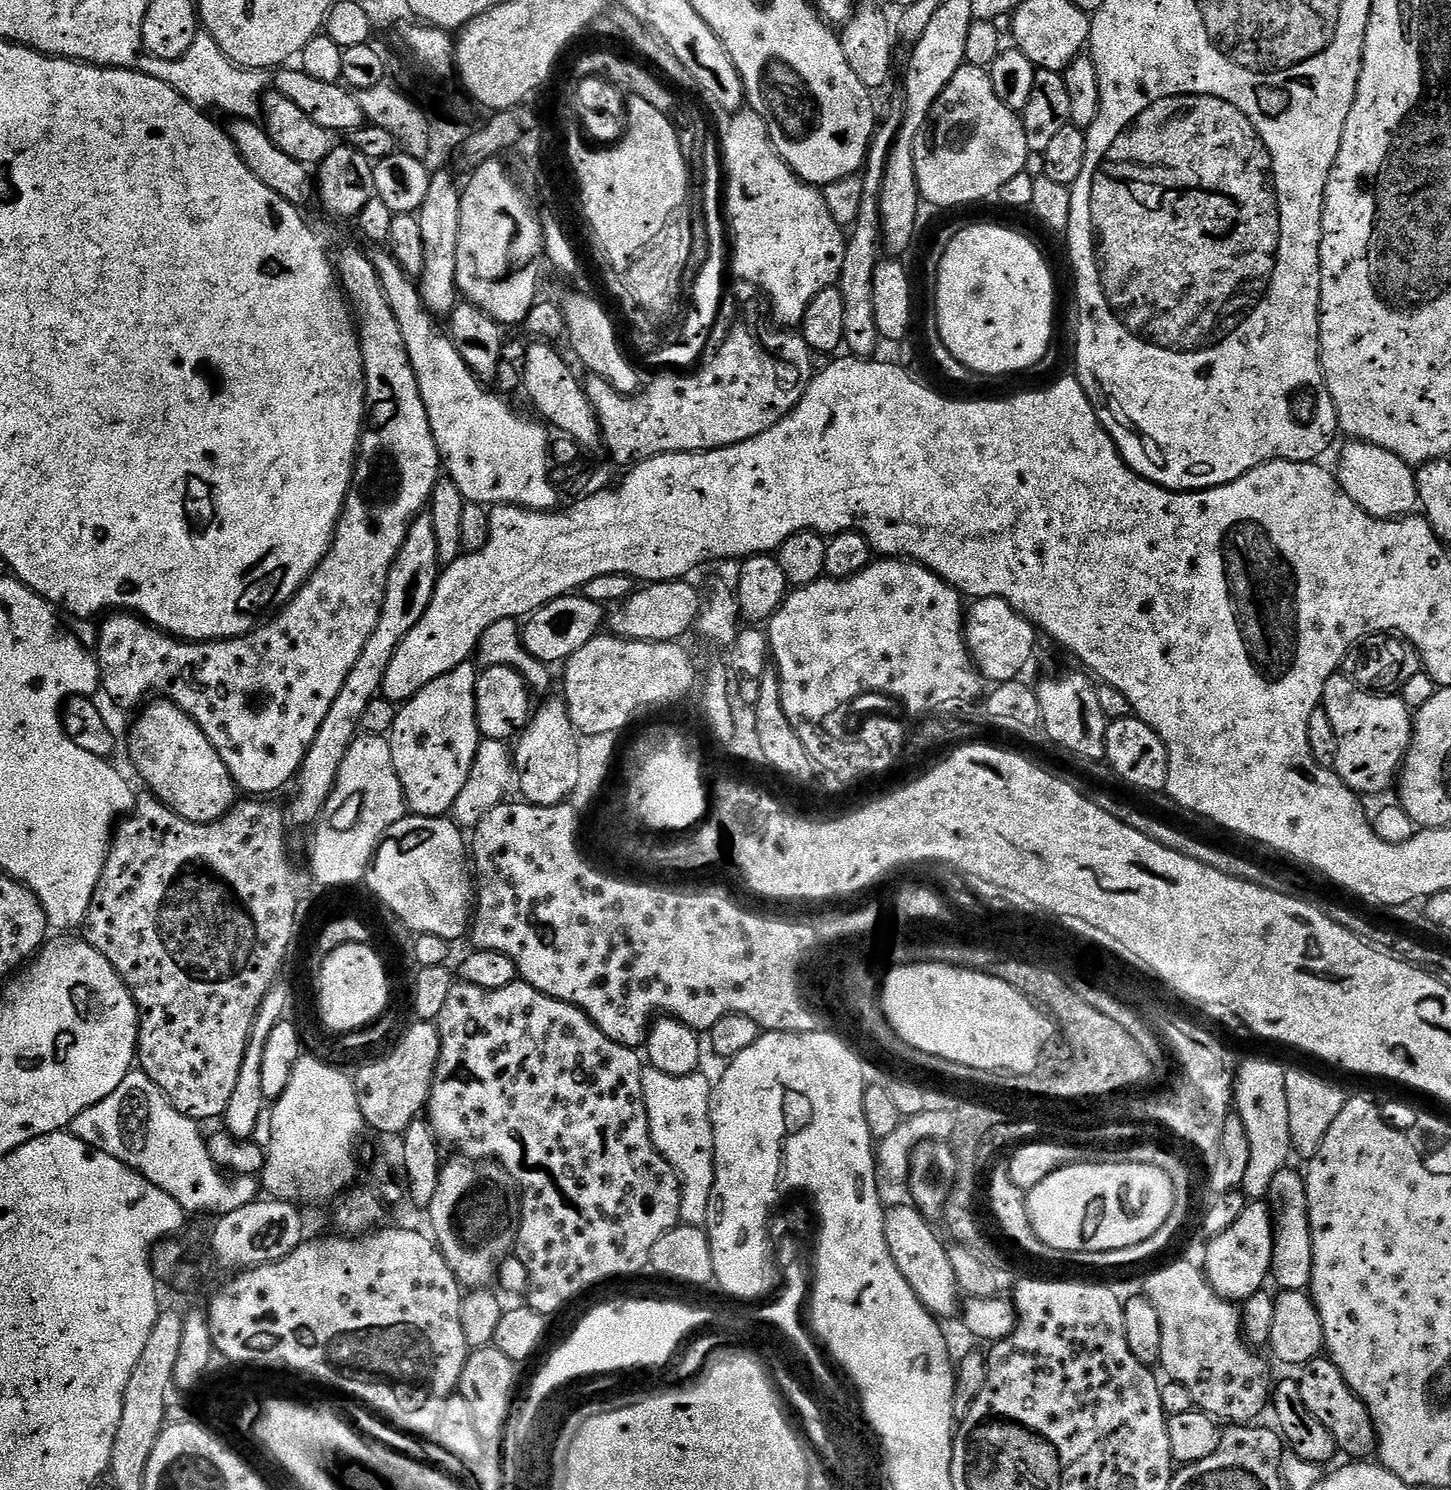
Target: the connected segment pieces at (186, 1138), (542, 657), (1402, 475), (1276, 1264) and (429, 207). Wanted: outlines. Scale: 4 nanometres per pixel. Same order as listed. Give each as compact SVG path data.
M139 1070L128 1072L126 1078L122 1078L118 1090L114 1090L114 1094L82 1110L82 1114L78 1114L78 1118L74 1118L70 1125L72 1135L86 1142L86 1146L94 1146L110 1154L110 1158L118 1158L118 1162L122 1162L127 1168L133 1168L138 1174L142 1174L142 1178L154 1182L158 1190L166 1190L166 1194L170 1194L170 1198L174 1198L186 1214L216 1212L217 1217L222 1217L228 1212L242 1210L242 1206L253 1204L262 1192L257 1177L237 1175L235 1178L229 1178L225 1175L211 1157L208 1141L205 1134L200 1133L200 1128L201 1125L197 1121L186 1118L186 1114L177 1110L169 1102L168 1096L162 1094L162 1090L154 1086L154 1082L150 1082L147 1074Z
M583 594L560 596L527 617L522 628L524 649L543 664L556 666L556 663L559 665L567 662L574 654L578 654L578 650L582 650L582 646L586 646L586 642L601 635L603 628L600 627L603 624L605 627L605 605L594 602Z
M1348 442L1340 456L1338 479L1346 494L1350 494L1350 498L1354 498L1354 502L1374 518L1398 520L1417 511L1420 495L1413 465L1390 450L1382 450L1382 446Z
M1291 1170L1279 1172L1272 1183L1270 1207L1276 1225L1274 1254L1272 1255L1272 1276L1286 1292L1305 1291L1312 1283L1312 1227L1308 1213L1308 1189L1303 1175Z
M448 170L435 173L430 184L430 194L422 202L418 213L422 226L422 247L426 266L418 277L422 302L437 318L451 317L458 303L456 271L458 270L458 230L462 222L462 188Z

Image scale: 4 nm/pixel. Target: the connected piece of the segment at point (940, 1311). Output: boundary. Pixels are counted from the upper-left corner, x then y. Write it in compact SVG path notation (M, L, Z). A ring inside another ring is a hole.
M911 1202L896 1204L884 1213L886 1246L890 1246L890 1254L898 1270L902 1270L902 1278L910 1282L910 1290L914 1290L926 1311L937 1318L943 1318L952 1316L955 1312L957 1315L961 1311L962 1293L954 1266L950 1266L949 1245L940 1241L932 1224L933 1221Z

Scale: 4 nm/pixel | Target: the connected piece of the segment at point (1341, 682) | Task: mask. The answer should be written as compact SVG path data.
M1337 674L1326 682L1326 690L1322 707L1330 714L1330 722L1334 725L1334 734L1338 734L1338 758L1335 773L1341 776L1345 786L1365 797L1376 796L1388 787L1393 787L1398 773L1404 763L1404 756L1412 744L1413 713L1404 705L1403 699L1396 694L1377 694L1366 692L1343 674Z

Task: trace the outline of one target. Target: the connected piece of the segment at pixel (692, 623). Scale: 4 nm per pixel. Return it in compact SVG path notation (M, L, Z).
M687 579L664 580L660 584L648 584L633 591L627 600L615 605L610 612L611 635L624 640L645 640L646 642L679 641L688 631L697 627L702 611L702 596L688 585Z

